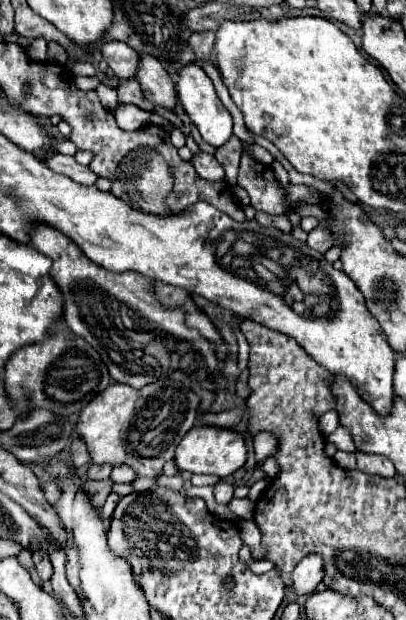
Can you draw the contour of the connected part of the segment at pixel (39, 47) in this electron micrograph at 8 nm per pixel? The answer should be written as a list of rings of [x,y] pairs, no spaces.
[[[44,38],[32,40],[32,44],[28,46],[28,54],[30,60],[46,60],[46,40]]]

